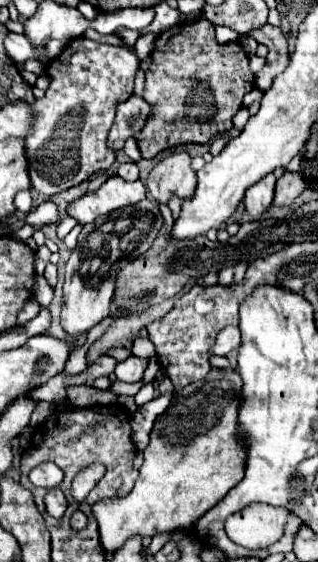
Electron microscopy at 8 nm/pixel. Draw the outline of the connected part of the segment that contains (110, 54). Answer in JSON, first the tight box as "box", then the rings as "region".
{"box":[24,39,138,197],"region":[[[74,39],[66,45],[62,55],[46,67],[50,87],[42,99],[32,103],[32,127],[24,137],[32,189],[52,197],[114,165],[116,153],[108,147],[106,137],[118,101],[134,93],[138,65],[136,51],[128,45],[114,47],[90,39]]]}

